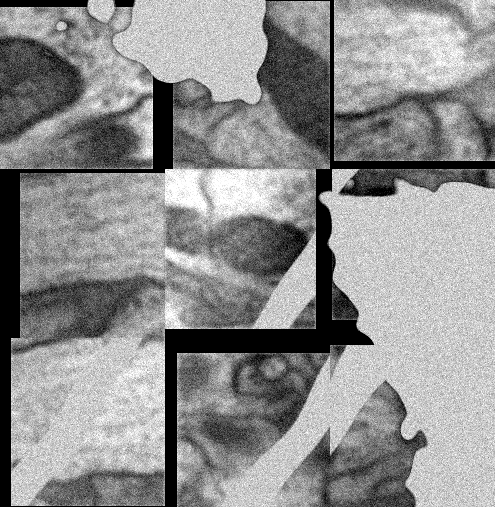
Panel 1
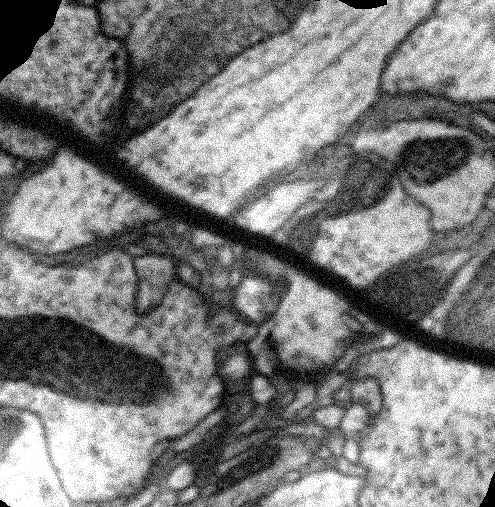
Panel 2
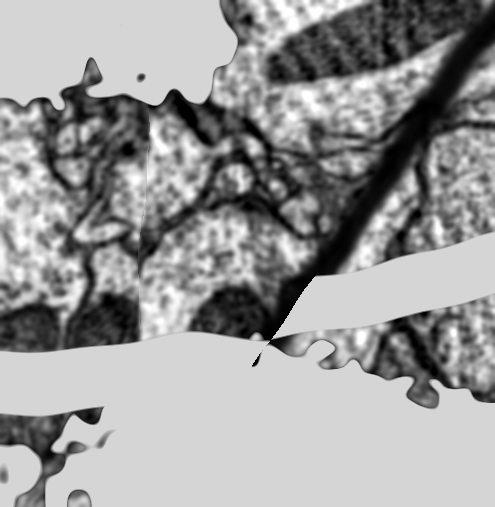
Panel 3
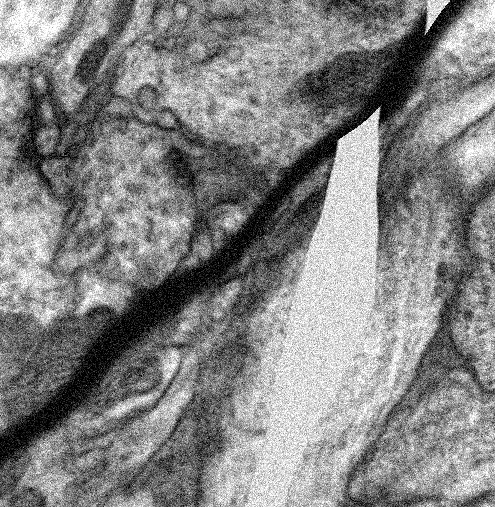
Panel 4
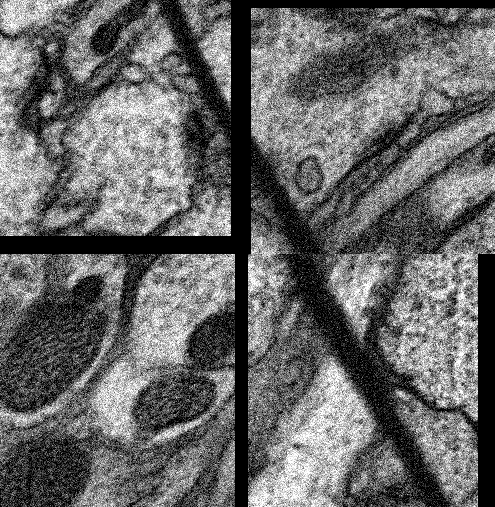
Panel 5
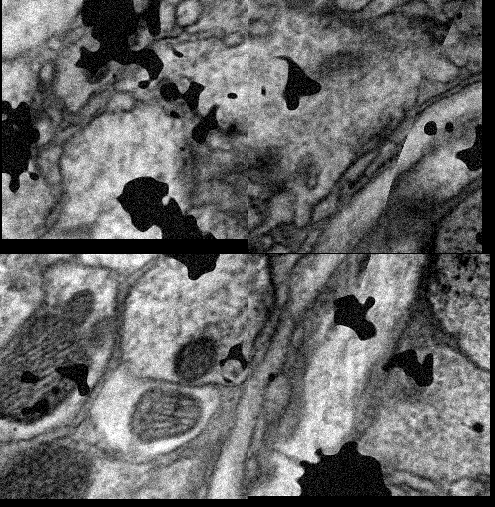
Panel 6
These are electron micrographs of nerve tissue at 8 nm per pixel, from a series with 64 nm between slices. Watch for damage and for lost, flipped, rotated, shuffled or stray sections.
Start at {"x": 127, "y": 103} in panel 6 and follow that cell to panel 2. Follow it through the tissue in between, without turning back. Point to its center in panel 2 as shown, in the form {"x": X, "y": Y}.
{"x": 263, "y": 390}

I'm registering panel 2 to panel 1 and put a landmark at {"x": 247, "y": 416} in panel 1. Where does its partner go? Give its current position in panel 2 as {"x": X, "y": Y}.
{"x": 350, "y": 365}

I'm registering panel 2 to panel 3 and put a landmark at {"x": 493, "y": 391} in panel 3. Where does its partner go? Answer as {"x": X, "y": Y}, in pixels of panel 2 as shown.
{"x": 92, "y": 34}

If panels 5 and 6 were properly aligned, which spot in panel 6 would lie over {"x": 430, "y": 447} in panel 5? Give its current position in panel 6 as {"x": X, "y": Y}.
{"x": 473, "y": 408}

